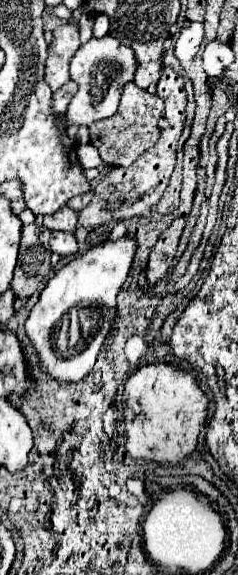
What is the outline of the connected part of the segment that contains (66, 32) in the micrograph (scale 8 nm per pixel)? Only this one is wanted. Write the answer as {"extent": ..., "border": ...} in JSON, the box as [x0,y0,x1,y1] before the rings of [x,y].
{"extent":[45,23,79,91],"border":[[[71,23],[59,25],[53,31],[49,59],[45,61],[45,81],[53,91],[57,91],[69,81],[69,61],[79,49],[79,45],[79,29]]]}

